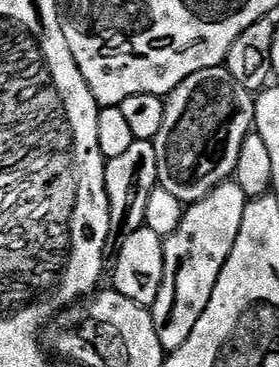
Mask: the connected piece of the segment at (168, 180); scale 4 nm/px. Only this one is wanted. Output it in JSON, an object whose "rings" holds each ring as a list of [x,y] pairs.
{"rings":[[[225,67],[206,69],[189,75],[173,90],[165,101],[165,123],[161,123],[161,131],[155,137],[157,151],[158,188],[169,191],[169,195],[177,195],[184,203],[205,199],[224,181],[235,176],[237,159],[241,155],[241,145],[253,132],[255,123],[255,97]]]}

